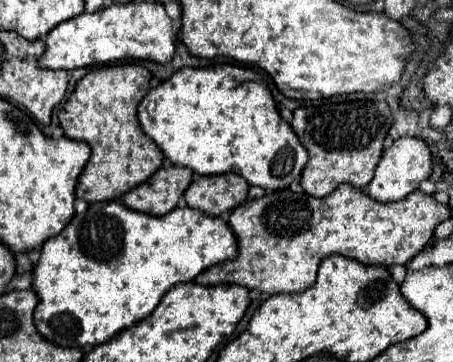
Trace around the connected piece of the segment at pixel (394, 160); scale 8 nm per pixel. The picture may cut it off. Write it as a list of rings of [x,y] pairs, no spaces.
[[[410,136],[398,138],[394,140],[390,148],[382,152],[374,178],[368,184],[368,196],[376,202],[396,202],[408,196],[410,192],[414,192],[418,184],[430,176],[430,172],[432,172],[432,160],[430,160],[430,150],[426,142],[420,138],[410,138]]]

